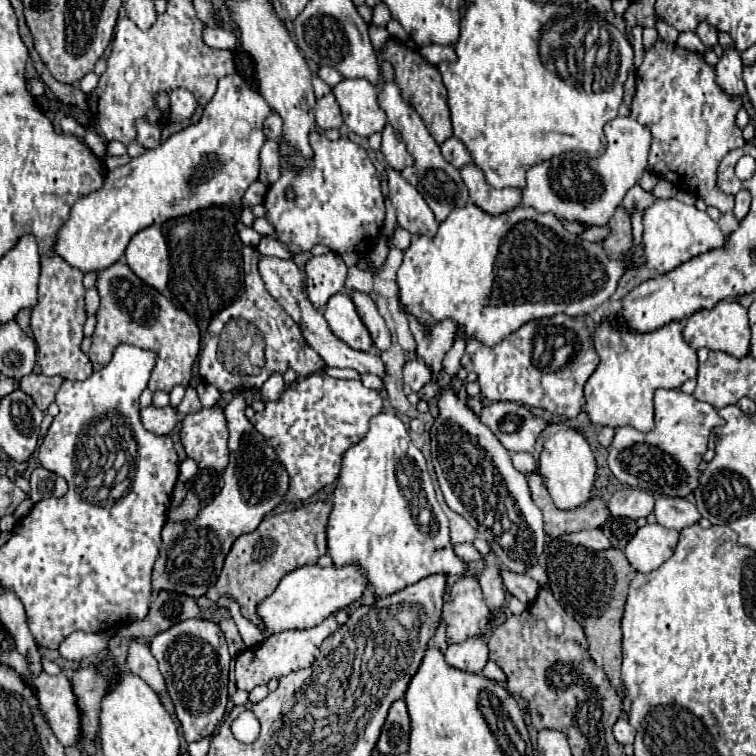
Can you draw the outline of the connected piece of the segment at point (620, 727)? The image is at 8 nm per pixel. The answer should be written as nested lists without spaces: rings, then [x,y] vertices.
[[[618,719],[614,725],[614,737],[620,745],[628,745],[634,743],[634,727],[628,723],[628,719]]]

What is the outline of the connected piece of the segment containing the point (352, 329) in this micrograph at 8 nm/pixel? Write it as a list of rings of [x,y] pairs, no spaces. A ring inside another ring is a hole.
[[[346,293],[332,295],[326,307],[322,309],[322,313],[324,313],[324,319],[328,321],[330,331],[340,341],[344,341],[348,347],[356,351],[366,351],[366,353],[372,351],[374,343],[370,339],[370,333],[364,327],[352,299]]]

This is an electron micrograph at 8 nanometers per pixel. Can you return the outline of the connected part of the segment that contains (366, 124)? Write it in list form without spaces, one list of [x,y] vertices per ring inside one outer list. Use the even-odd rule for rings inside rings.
[[[344,79],[332,89],[336,101],[340,103],[344,123],[356,135],[370,137],[380,133],[386,125],[386,115],[378,107],[376,87],[366,79]]]

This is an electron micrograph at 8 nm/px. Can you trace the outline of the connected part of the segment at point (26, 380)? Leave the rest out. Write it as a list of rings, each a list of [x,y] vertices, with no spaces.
[[[26,375],[22,379],[18,379],[18,389],[22,389],[26,395],[30,395],[36,403],[38,409],[46,411],[52,403],[54,403],[54,395],[58,391],[58,387],[62,385],[62,377],[54,375],[54,377],[46,377],[46,375]]]

